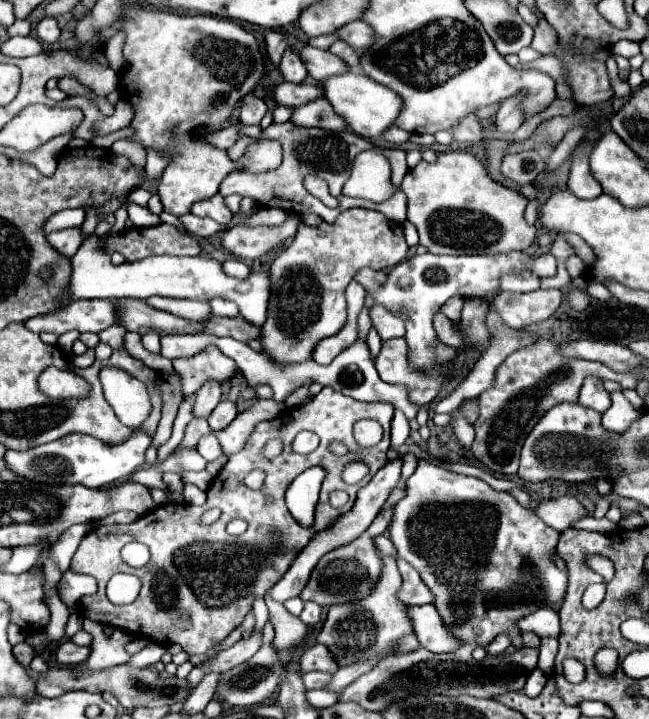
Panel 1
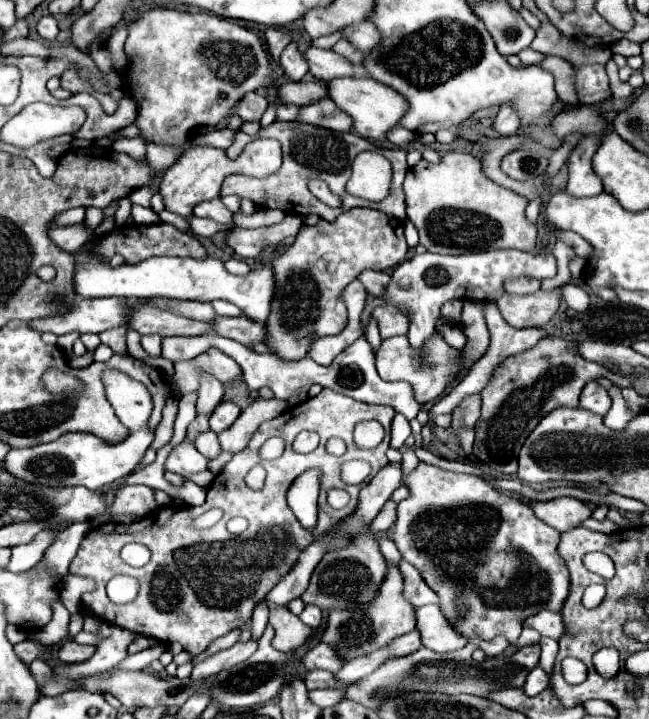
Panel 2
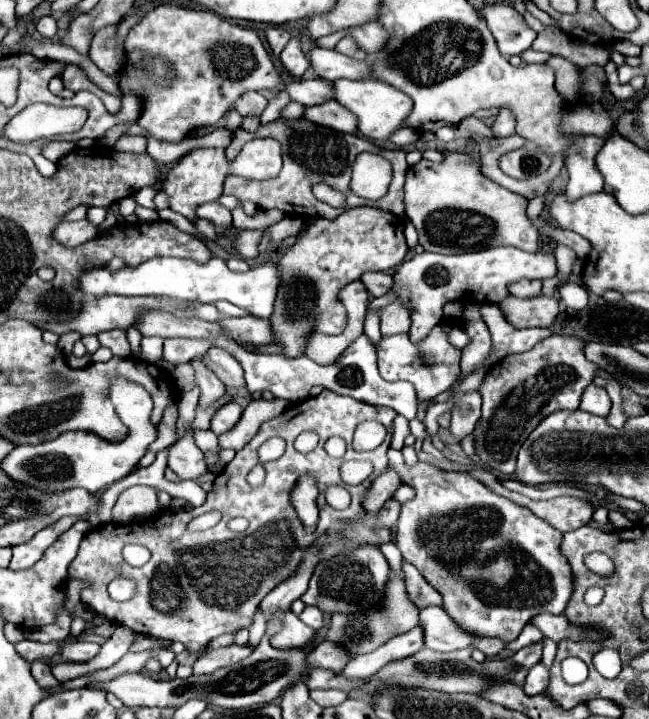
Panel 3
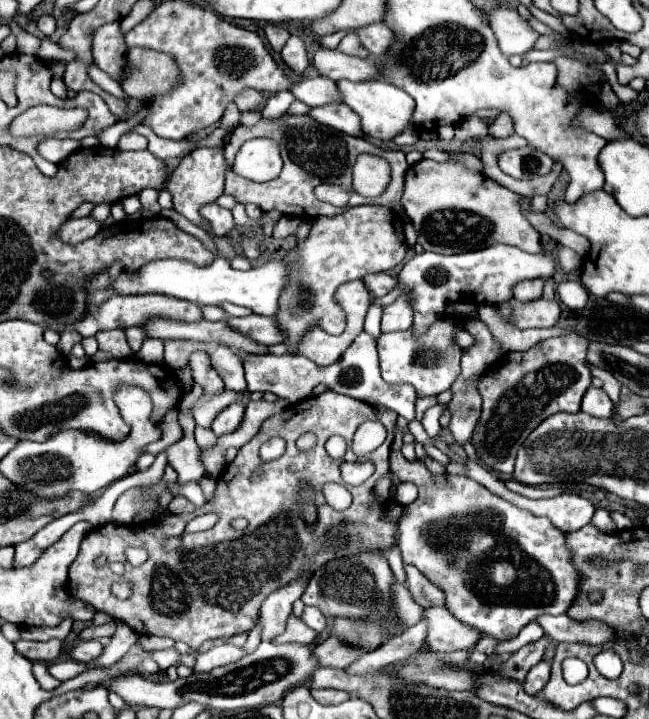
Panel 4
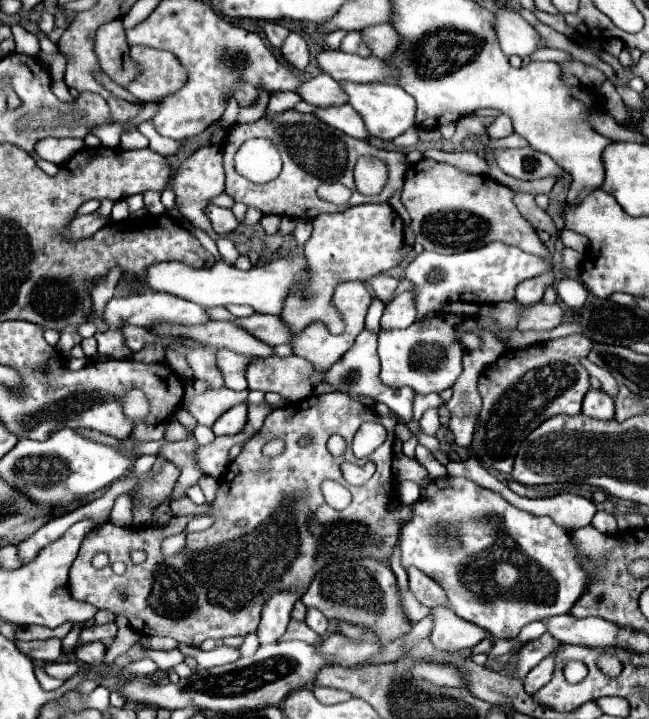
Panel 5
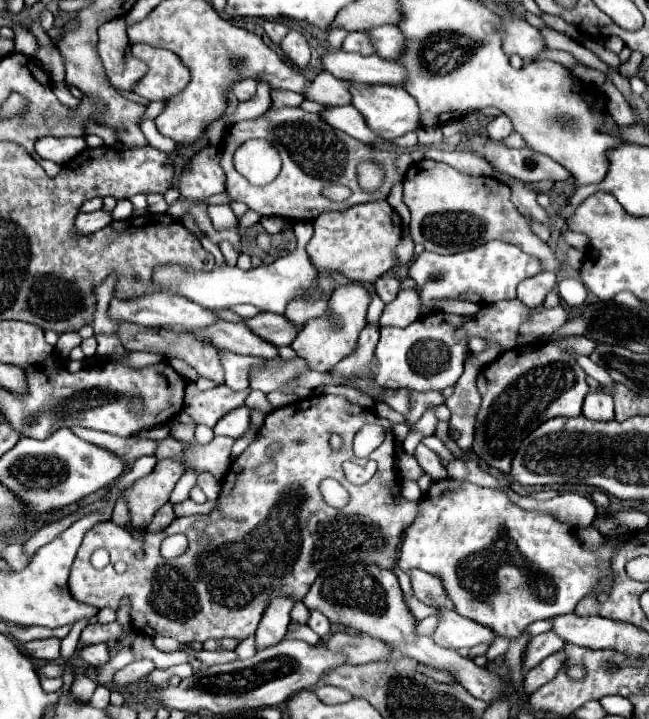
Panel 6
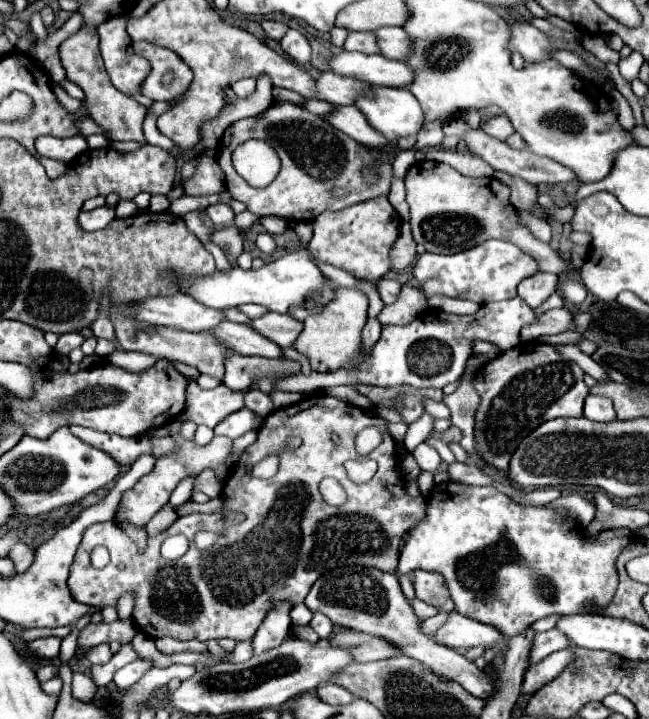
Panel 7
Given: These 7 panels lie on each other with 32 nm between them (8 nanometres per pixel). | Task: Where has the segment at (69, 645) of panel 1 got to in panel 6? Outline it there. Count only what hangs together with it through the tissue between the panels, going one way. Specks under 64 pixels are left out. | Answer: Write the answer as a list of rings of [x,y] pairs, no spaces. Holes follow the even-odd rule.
[[[90,644],[78,650],[78,656],[92,666],[104,666],[108,662],[108,646],[106,644]]]

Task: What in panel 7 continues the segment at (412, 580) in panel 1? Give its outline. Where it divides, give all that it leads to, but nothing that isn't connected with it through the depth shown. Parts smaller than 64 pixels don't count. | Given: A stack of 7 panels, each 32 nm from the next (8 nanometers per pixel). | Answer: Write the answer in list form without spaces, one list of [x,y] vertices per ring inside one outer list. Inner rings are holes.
[[[414,570],[414,590],[416,598],[424,600],[426,604],[438,608],[438,610],[454,610],[454,602],[450,600],[448,588],[444,584],[444,578],[436,572],[426,572],[426,570]]]

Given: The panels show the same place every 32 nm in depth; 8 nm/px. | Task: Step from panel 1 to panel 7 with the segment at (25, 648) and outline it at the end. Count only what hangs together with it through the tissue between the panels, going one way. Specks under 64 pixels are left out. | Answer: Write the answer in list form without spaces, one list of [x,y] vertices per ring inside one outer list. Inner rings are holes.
[[[40,638],[40,640],[32,640],[28,642],[28,650],[40,658],[58,658],[60,652],[60,638]]]

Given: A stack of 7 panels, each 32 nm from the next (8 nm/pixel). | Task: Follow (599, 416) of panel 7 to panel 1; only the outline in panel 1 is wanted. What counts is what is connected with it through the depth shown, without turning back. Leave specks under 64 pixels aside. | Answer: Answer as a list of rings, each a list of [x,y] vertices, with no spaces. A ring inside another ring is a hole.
[[[590,376],[588,380],[584,380],[584,384],[580,388],[580,400],[578,402],[582,406],[594,408],[596,412],[604,412],[610,406],[610,394],[604,390],[602,378]]]

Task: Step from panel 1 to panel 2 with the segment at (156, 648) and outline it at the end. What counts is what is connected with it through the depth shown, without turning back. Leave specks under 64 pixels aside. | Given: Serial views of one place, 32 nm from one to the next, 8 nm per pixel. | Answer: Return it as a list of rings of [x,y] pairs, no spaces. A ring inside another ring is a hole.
[[[156,644],[156,646],[150,646],[138,654],[130,654],[118,668],[132,668],[132,670],[144,670],[148,668],[154,660],[160,658],[160,654],[164,652],[164,644]]]

